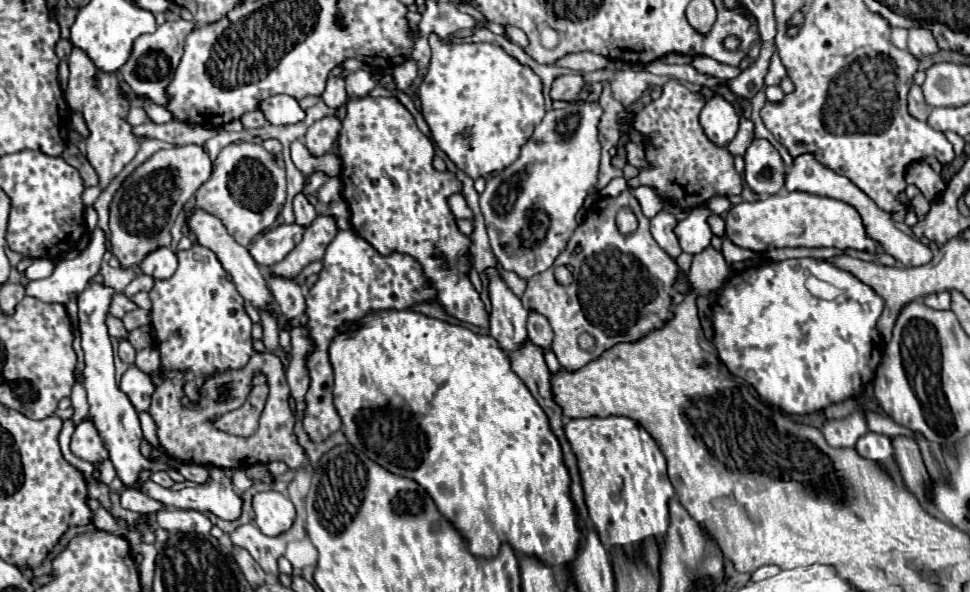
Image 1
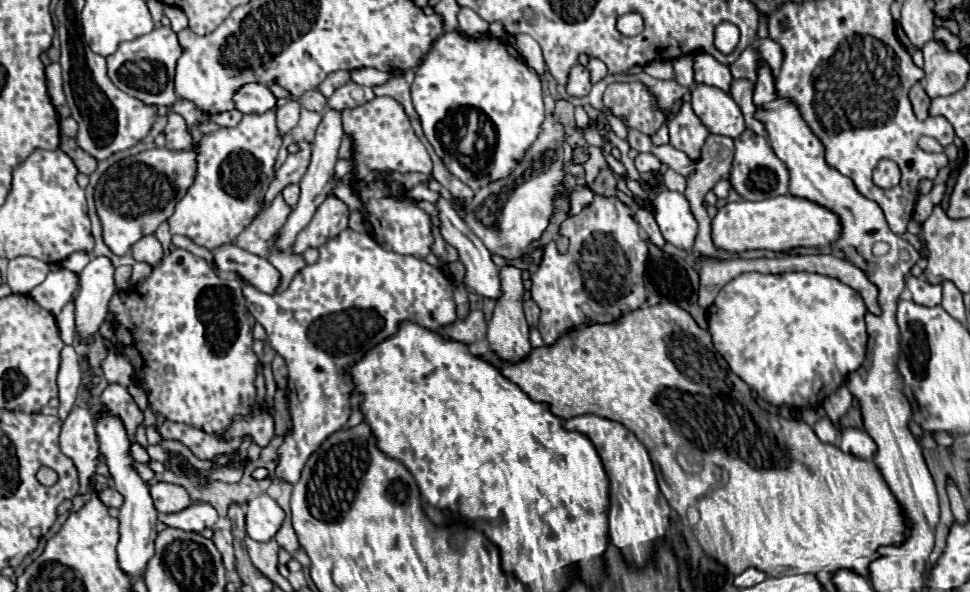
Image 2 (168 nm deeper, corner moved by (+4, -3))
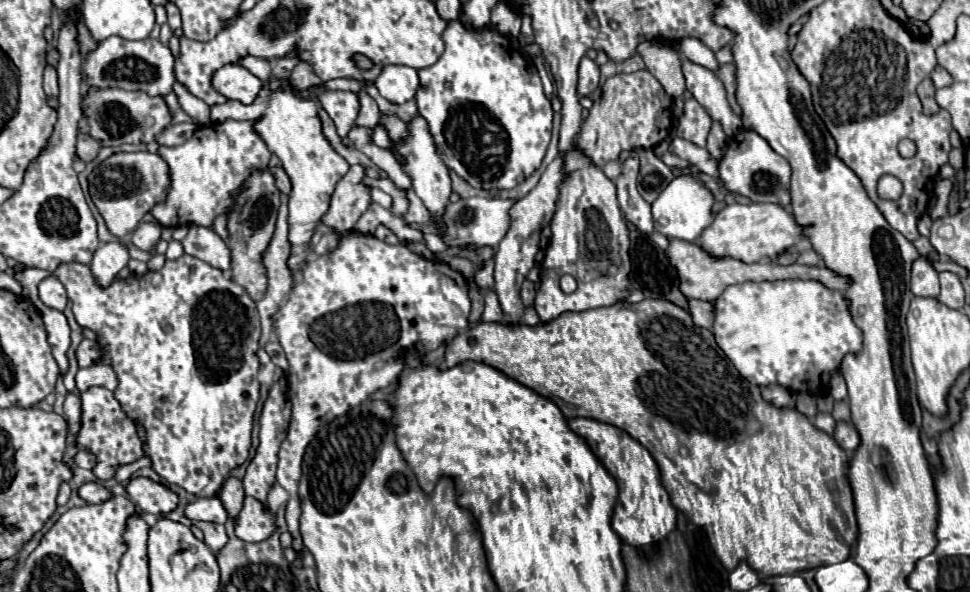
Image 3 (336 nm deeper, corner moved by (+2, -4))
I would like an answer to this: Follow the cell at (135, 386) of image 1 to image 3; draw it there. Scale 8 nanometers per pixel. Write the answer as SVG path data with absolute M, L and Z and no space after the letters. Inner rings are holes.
M89 387L81 393L81 429L75 435L75 445L85 445L85 449L95 455L97 463L93 473L103 481L111 479L121 465L133 461L133 449L129 445L139 445L139 457L143 455L143 443L137 435L135 423L123 413L123 409L119 409L113 393L105 387Z

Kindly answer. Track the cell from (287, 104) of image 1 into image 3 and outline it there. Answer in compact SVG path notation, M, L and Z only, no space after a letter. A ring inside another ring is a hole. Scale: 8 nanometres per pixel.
M229 63L213 73L211 85L227 99L237 99L249 105L255 99L255 93L259 93L259 89L263 87L263 81L251 75L239 63Z

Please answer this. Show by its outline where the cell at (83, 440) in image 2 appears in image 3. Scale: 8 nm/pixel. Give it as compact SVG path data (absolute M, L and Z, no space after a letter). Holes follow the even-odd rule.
M67 393L65 403L63 403L63 411L65 411L65 417L67 417L67 421L69 421L69 431L75 435L75 433L79 431L79 413L81 413L79 395Z

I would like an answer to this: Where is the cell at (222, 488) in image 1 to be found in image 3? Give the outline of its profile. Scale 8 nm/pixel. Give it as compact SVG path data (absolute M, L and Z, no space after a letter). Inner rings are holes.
M135 477L125 485L127 495L131 495L133 503L147 513L155 513L155 515L165 515L169 511L173 511L179 503L177 495L167 489L161 483L155 483L147 477Z

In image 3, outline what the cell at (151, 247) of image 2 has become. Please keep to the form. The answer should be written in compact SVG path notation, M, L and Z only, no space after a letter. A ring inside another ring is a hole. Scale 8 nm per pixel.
M141 221L137 225L137 229L133 231L133 245L137 245L143 251L153 251L155 245L159 243L159 233L161 233L161 225L159 223L145 223Z

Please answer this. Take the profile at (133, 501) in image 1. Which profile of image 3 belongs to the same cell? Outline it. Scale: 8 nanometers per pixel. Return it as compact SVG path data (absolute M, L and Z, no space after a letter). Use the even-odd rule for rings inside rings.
M83 483L79 487L79 497L85 499L87 503L103 503L111 497L111 493L99 483Z

